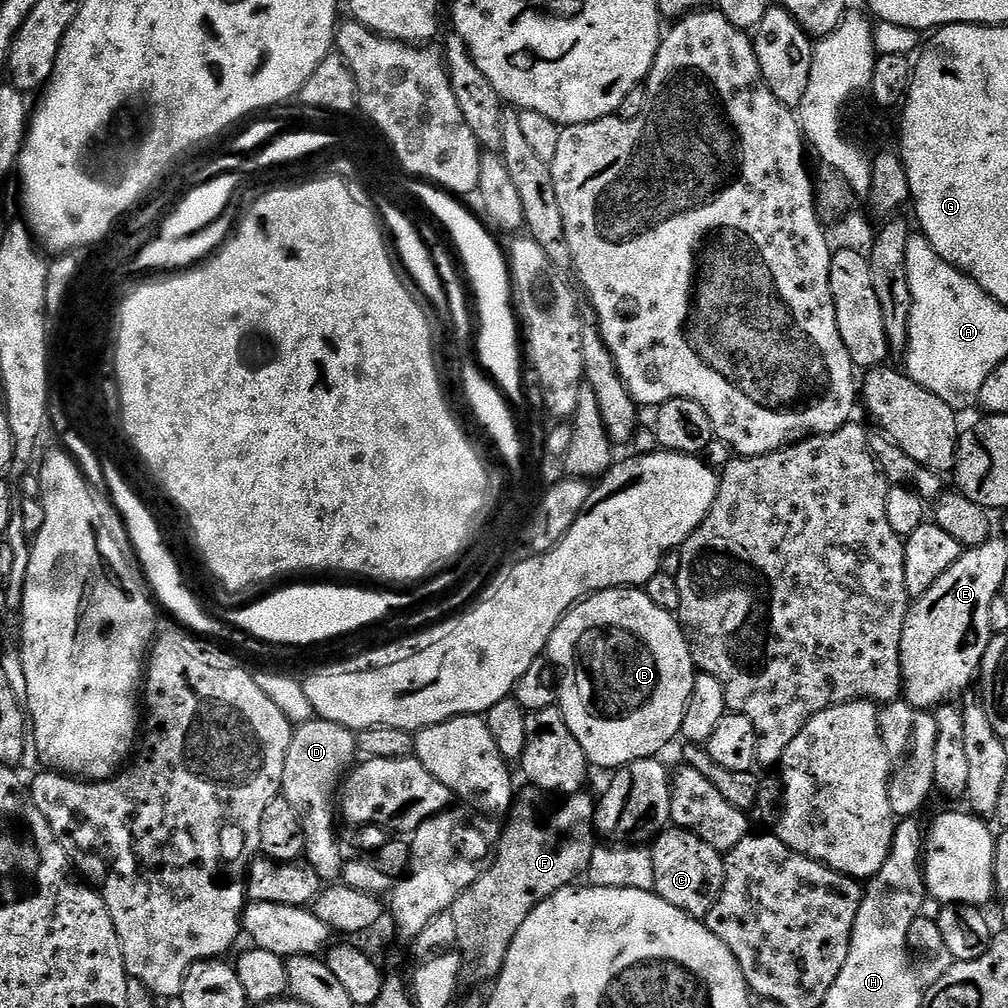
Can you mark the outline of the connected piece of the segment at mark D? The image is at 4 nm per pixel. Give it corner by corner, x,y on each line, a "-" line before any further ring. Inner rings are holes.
313,718
304,724
297,725
292,733
290,749
286,752
286,763
283,766
281,795
287,798
290,806
297,812
302,825
303,837
306,838
304,847
305,863
318,874
321,883
329,884
339,881
343,877
345,856
342,856
340,840
336,832
336,816
338,820
338,806
336,799
343,778
353,767
358,753
356,750
356,735
346,727
329,720

